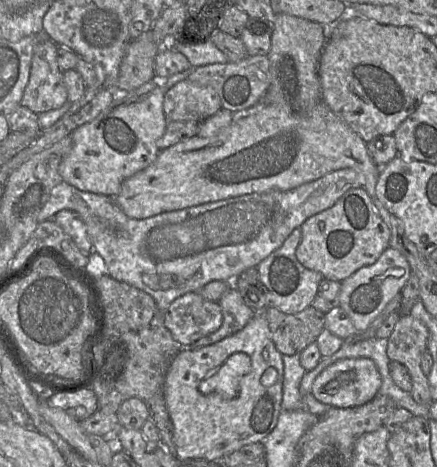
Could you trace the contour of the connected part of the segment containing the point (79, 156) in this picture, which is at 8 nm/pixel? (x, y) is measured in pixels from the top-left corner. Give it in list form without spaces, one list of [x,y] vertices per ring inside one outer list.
[[[155,75],[141,87],[121,93],[121,98],[114,100],[95,119],[72,132],[72,148],[59,166],[59,173],[64,182],[80,191],[115,198],[126,179],[144,170],[156,160],[160,152],[158,141],[164,135],[168,123],[163,112],[164,91],[159,82],[160,78]]]

